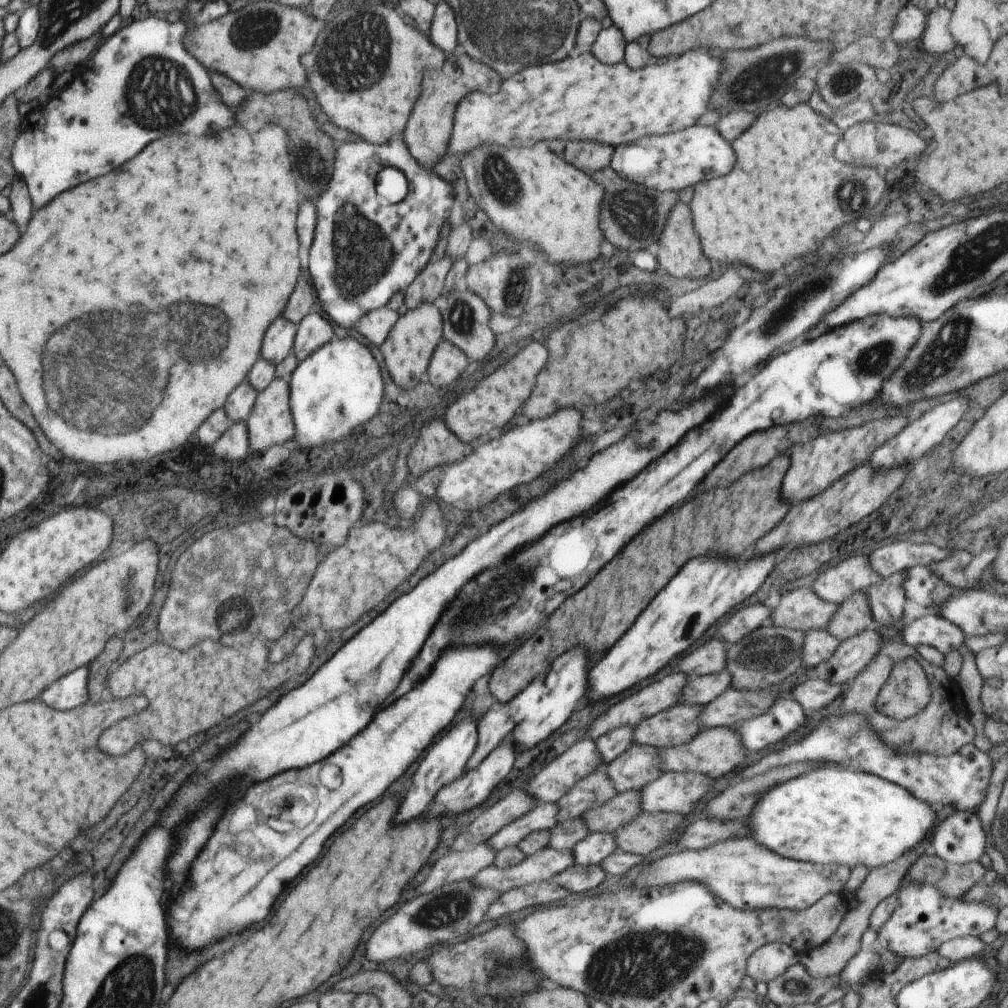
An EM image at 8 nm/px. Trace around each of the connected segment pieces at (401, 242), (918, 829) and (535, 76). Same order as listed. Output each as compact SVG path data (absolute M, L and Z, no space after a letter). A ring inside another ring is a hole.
M392 137L384 144L366 141L338 144L333 160L333 172L327 188L315 202L318 216L316 238L310 248L310 276L324 314L344 328L356 328L359 320L370 311L386 307L396 293L404 293L430 260L440 242L440 230L449 221L454 196L453 184L432 170L424 168L404 146L400 138ZM386 167L401 170L406 176L408 194L396 204L380 200L375 189L376 175Z
M834 764L812 769L810 772L803 774L798 778L789 780L784 784L770 789L766 794L763 794L763 797L756 803L754 810L751 812L746 822L751 828L750 837L761 842L764 846L767 846L771 851L774 851L779 855L784 855L785 857L797 861L806 861L819 865L842 865L851 869L858 865L864 865L869 870L874 867L894 862L897 858L902 857L904 853L911 851L928 838L929 833L933 833L939 824L936 811L936 807L929 805L923 800L917 799L908 789L905 789L899 784L887 781L872 773L853 771L851 768Z
M698 50L636 72L625 62L606 66L591 52L577 56L526 68L503 82L502 92L494 96L482 96L481 91L467 94L456 107L448 151L464 154L480 144L534 146L540 140L564 140L564 130L566 140L594 140L614 147L638 136L678 132L706 112L721 69L714 56Z

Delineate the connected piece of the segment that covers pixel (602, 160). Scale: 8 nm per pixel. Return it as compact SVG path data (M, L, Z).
M568 142L564 158L567 163L586 174L592 174L611 166L614 151L612 146L602 146L594 142Z

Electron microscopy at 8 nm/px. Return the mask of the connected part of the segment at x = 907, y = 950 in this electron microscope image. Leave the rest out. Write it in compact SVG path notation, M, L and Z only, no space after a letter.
M904 882L898 892L899 905L877 933L882 948L904 958L924 956L937 951L939 946L958 937L978 937L995 928L997 912L984 903L966 902L943 897L932 885Z

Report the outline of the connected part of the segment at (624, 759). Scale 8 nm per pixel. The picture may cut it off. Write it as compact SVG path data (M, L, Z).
M636 744L603 768L607 775L613 780L613 784L618 793L629 790L640 791L648 783L655 781L664 773L661 770L661 756L659 755L659 750L659 747Z

